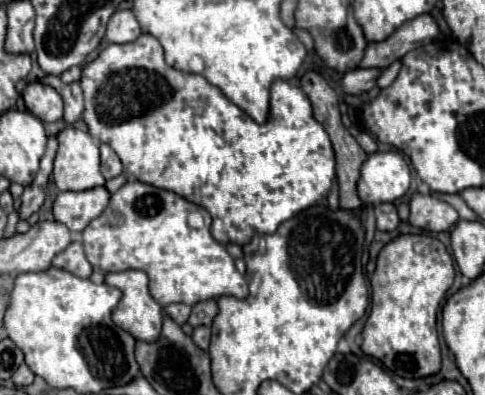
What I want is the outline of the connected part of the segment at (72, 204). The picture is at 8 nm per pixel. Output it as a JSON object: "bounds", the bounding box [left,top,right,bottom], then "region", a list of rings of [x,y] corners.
{"bounds":[54,186,110,232],"region":[[[104,186],[84,192],[60,192],[54,200],[54,218],[72,232],[82,232],[106,208],[110,192]]]}

